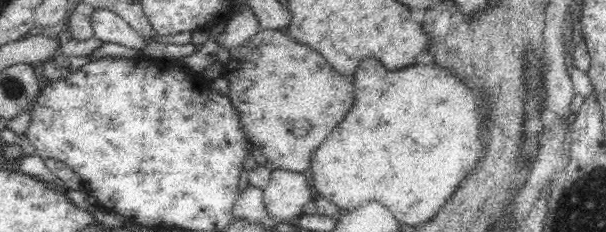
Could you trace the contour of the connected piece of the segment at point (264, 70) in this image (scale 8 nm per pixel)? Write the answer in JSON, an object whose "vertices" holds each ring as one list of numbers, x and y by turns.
{"vertices":[[279,30,260,31,243,45,234,47,230,51,230,61,223,67,222,77,229,82,228,98,239,114,241,127,252,147,259,149,274,169,286,169,297,175,309,172,311,151,327,139,353,105,351,80,337,73,313,49,293,42]]}

